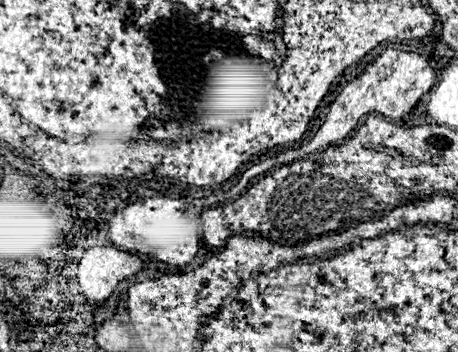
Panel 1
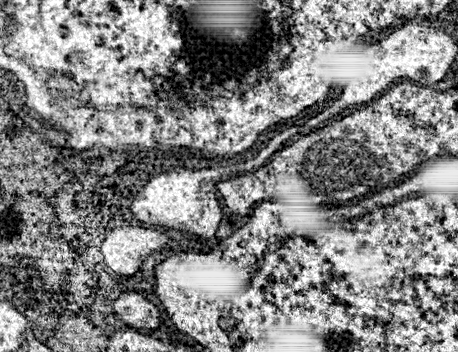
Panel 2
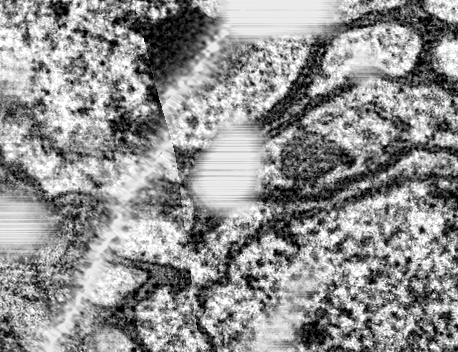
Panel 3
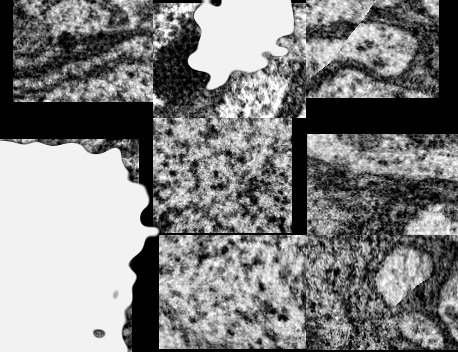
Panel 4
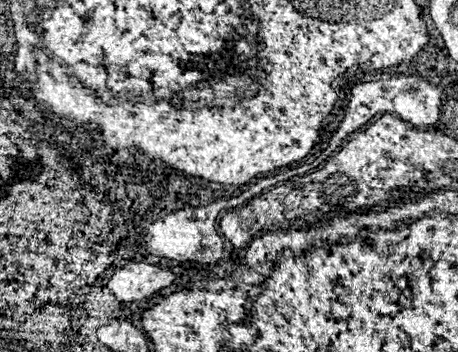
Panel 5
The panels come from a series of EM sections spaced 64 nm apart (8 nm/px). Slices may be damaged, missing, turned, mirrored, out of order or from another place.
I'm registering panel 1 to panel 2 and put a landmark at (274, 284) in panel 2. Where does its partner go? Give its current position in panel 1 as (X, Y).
(244, 309)

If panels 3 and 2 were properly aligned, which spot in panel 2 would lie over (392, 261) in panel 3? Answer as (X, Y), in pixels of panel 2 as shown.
(415, 268)

